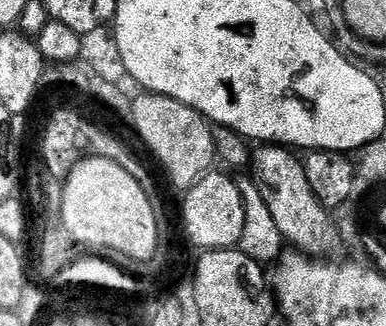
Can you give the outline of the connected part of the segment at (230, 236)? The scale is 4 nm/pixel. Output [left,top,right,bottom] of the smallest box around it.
[183,169,245,251]

